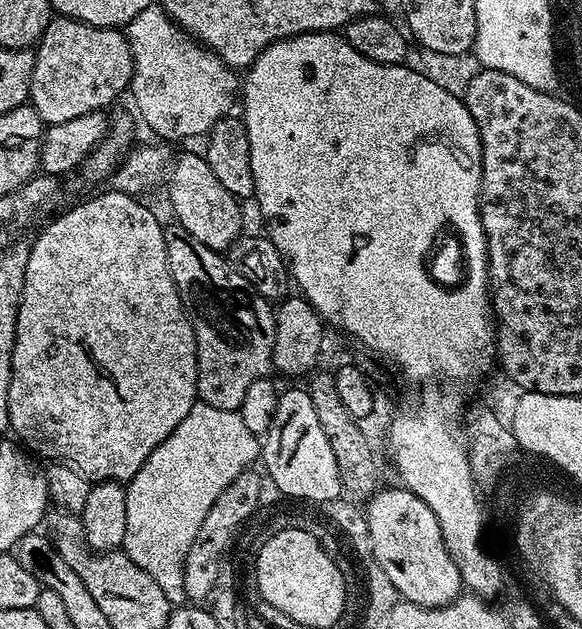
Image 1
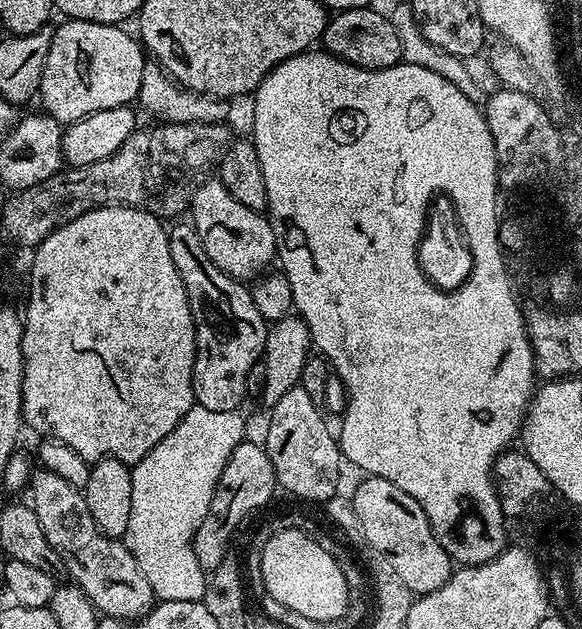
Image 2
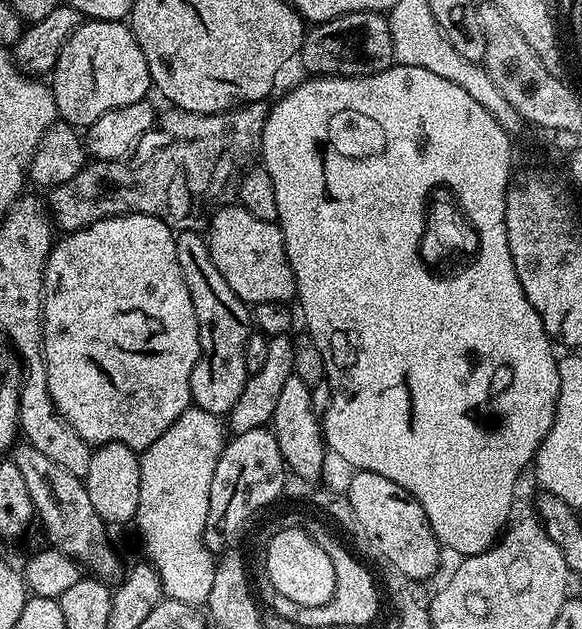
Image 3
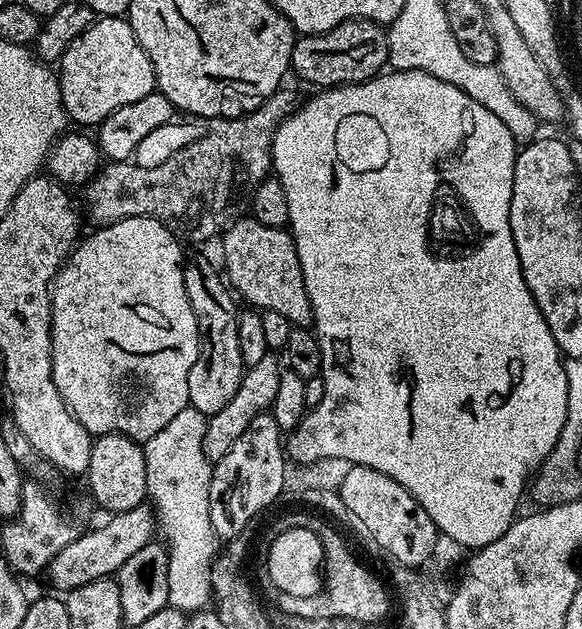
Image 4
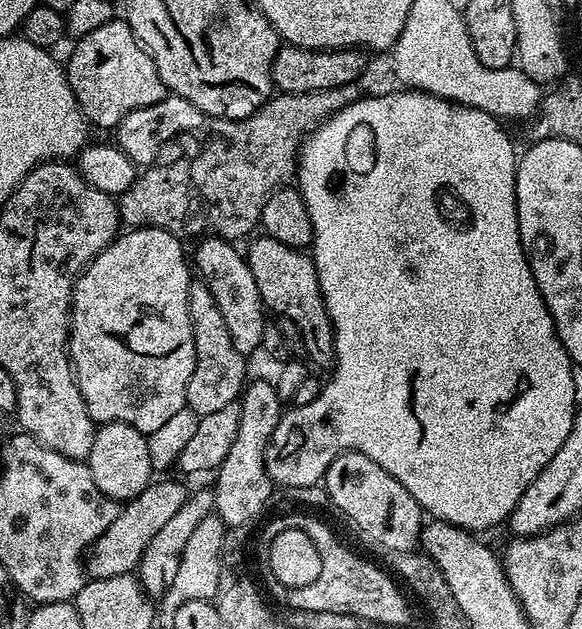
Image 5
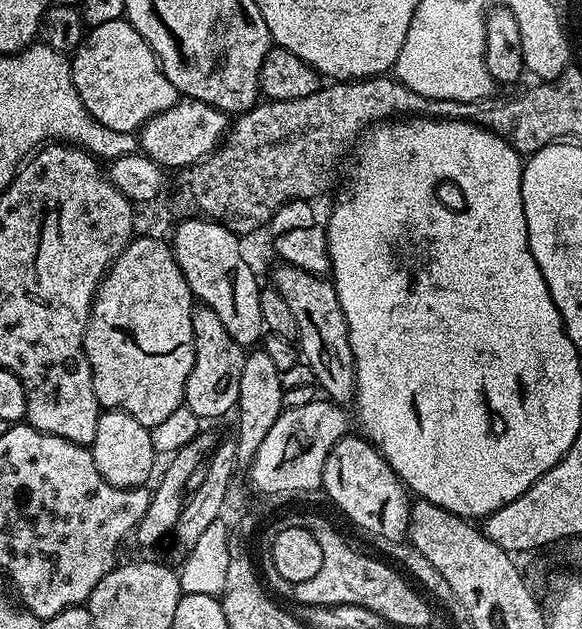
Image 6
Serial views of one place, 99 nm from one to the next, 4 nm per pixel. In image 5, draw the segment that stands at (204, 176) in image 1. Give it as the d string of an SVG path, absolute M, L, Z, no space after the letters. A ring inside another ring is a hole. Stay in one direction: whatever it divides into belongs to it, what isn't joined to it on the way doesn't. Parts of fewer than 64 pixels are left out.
M263 234L257 235L252 242L248 252L246 248L246 259L248 269L254 274L254 282L258 282L258 294L264 300L265 309L269 313L276 312L277 317L292 319L304 343L303 351L309 356L307 359L324 370L331 369L336 359L334 330L322 290L318 286L318 274L311 255Z

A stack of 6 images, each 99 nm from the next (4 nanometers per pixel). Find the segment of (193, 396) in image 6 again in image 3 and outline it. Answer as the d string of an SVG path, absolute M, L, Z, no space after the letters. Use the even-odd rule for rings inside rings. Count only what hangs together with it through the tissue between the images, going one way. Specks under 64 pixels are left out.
M189 230L175 233L178 266L182 266L182 278L186 278L186 290L190 290L190 302L194 302L194 314L198 321L200 335L200 357L192 371L190 386L192 387L192 402L195 407L206 410L210 414L223 417L238 402L238 394L242 394L249 373L246 370L246 342L253 335L254 325L249 305L245 304L230 286L226 286L226 278L218 274L218 266L210 258L207 239L199 231Z

